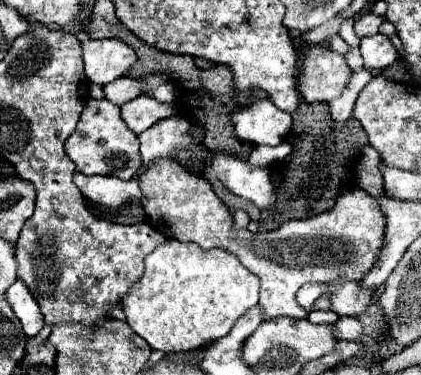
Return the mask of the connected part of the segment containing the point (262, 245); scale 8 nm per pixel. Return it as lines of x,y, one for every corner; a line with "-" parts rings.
172,159
158,161
152,169
146,169
140,175
140,187
146,197
146,201
142,203
144,211
150,219
150,223
160,233
164,233
166,237
178,239
178,241
194,241
204,249
214,249
214,247
226,249
226,251
238,255
242,265
260,277
260,283
262,283
260,285
260,305
264,307
264,319
274,319
280,315
288,315
294,319
306,319
306,311
300,309
294,299
296,291
304,283
360,281
374,267
374,263
380,257
380,249
382,249
382,241
384,241
384,213
382,213
376,197
372,197
368,191
364,191
360,187
342,193
336,199
334,207
320,215
314,215
310,219
300,219
300,221
288,221
274,231
256,233
256,235
246,229
234,231
232,215
228,209
224,209
222,201
212,191
212,185
200,175
188,173

